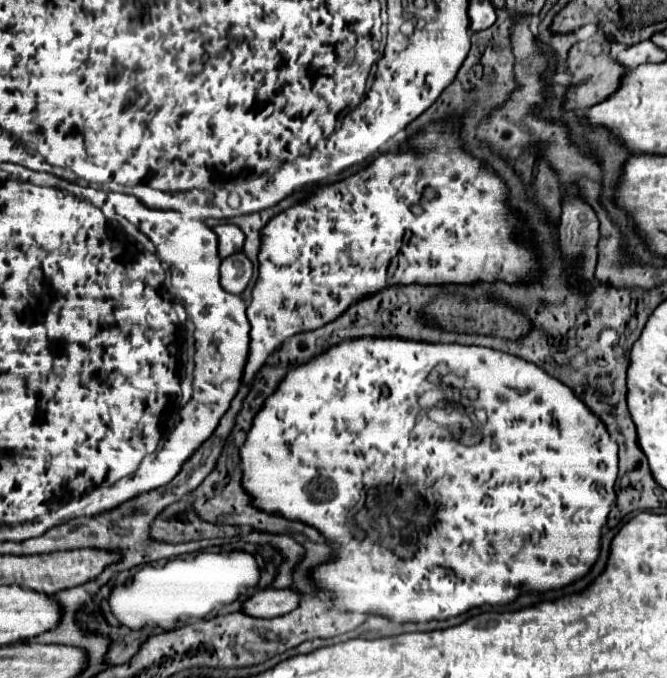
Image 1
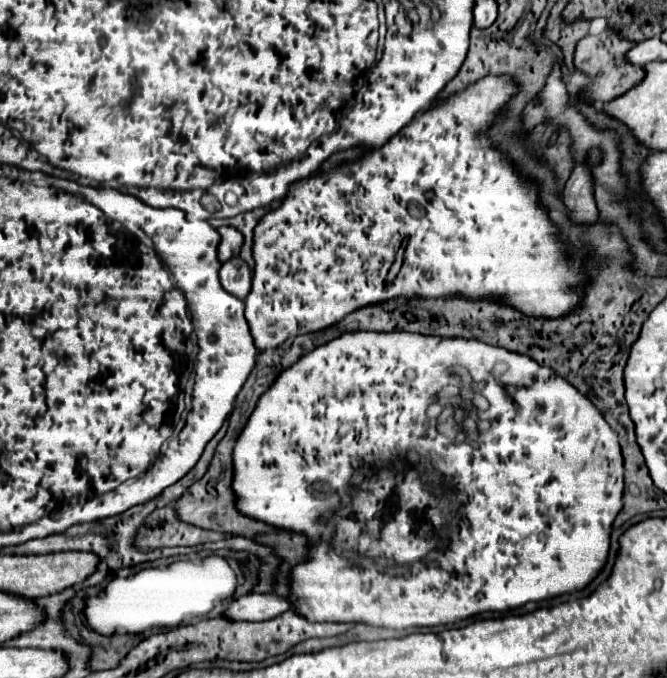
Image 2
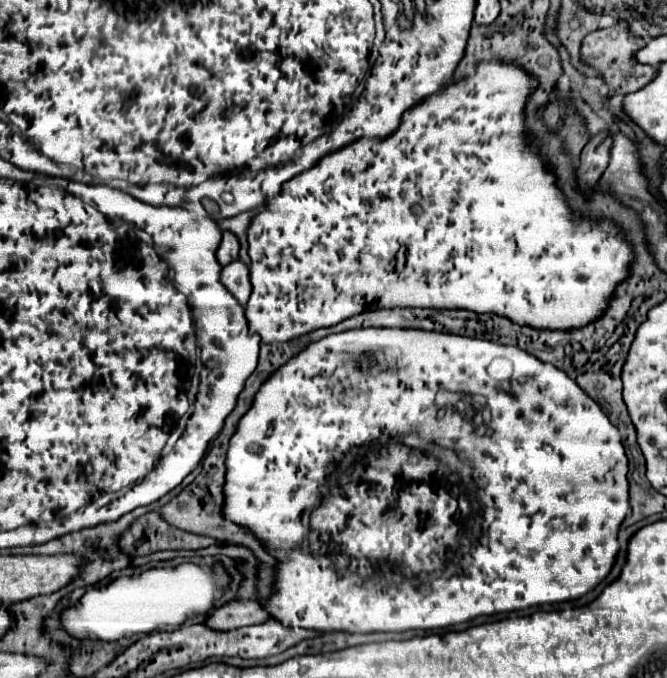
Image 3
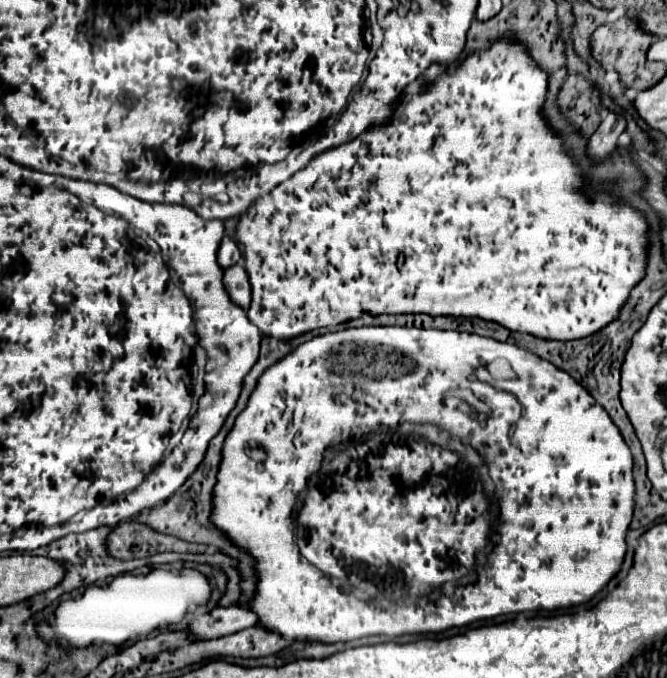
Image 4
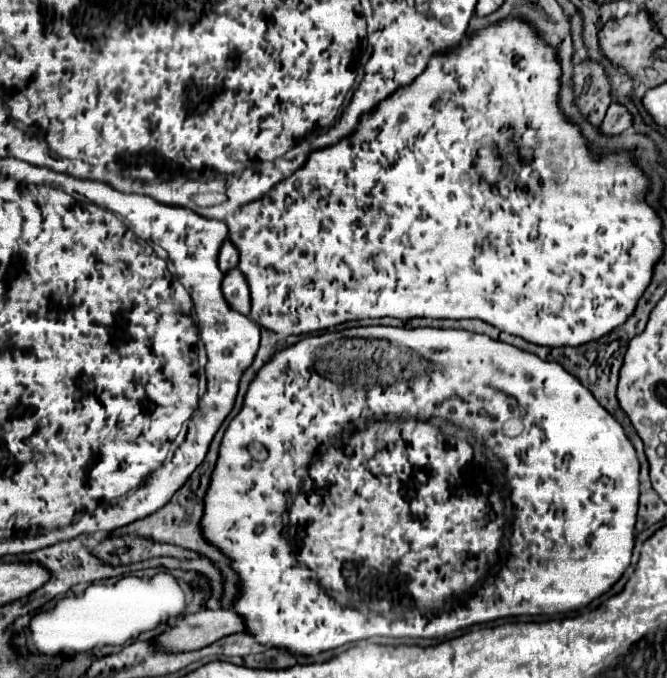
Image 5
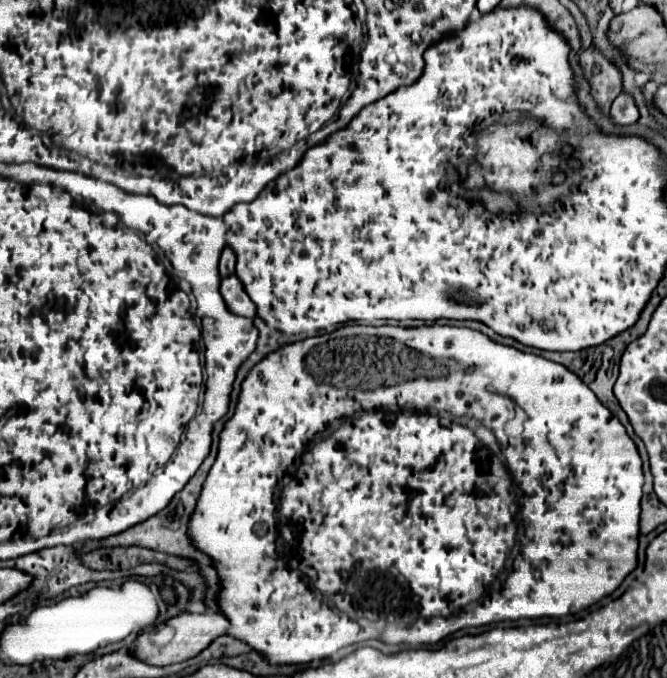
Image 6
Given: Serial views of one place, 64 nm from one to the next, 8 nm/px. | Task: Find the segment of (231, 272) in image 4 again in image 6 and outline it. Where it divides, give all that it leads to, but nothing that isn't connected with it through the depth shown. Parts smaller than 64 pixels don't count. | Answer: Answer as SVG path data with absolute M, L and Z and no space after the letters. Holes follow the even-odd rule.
M228 276L222 280L220 294L230 312L234 312L238 316L246 316L246 318L256 316L256 304L252 304L250 296L244 292L244 286L240 284L240 280L236 276Z

